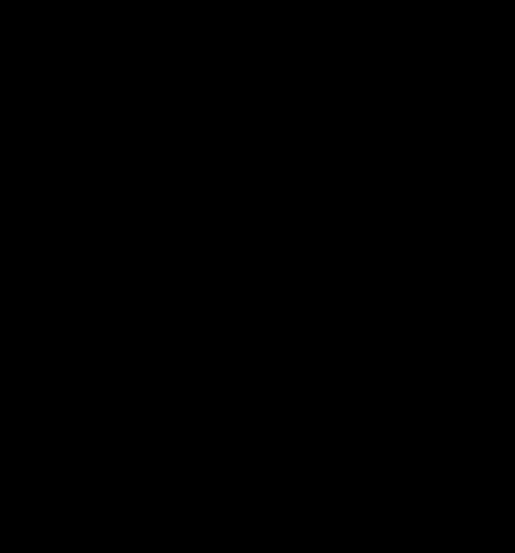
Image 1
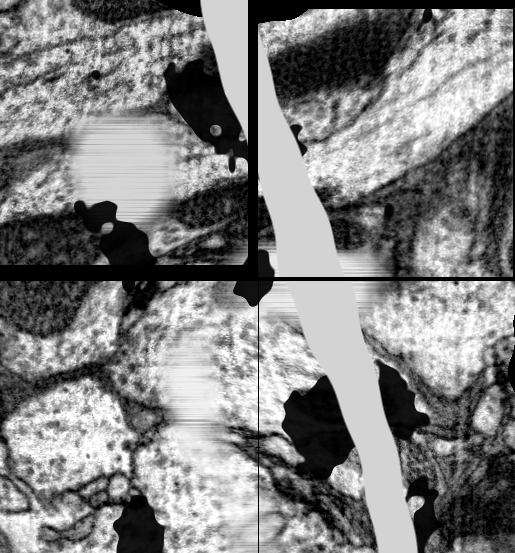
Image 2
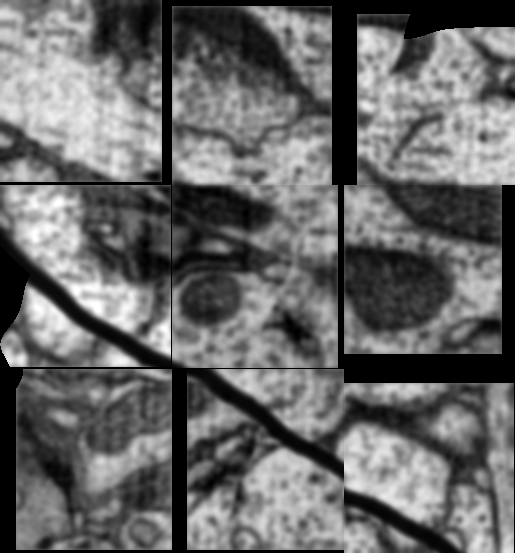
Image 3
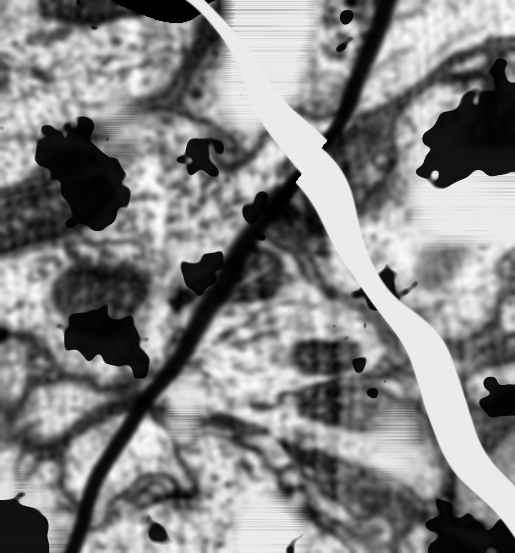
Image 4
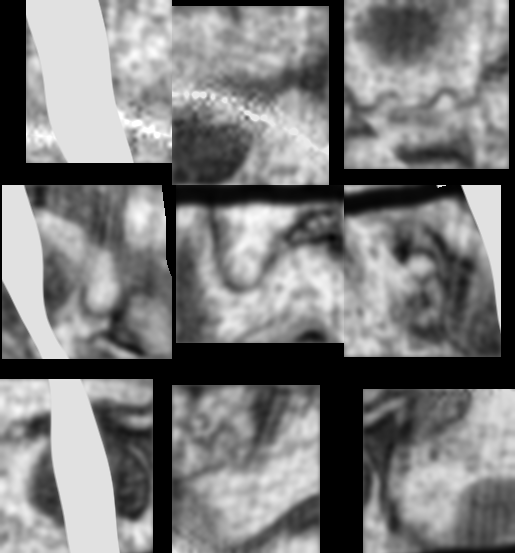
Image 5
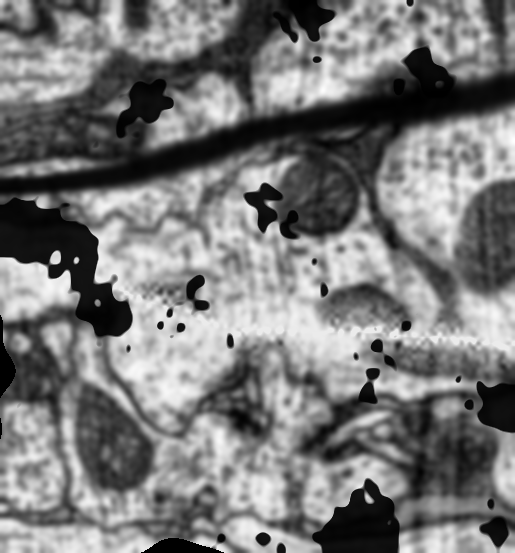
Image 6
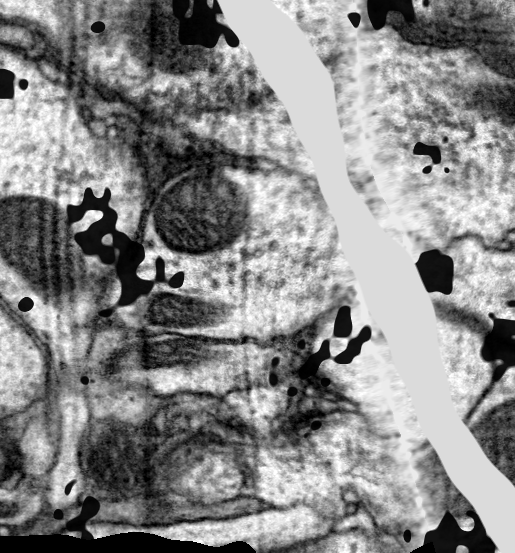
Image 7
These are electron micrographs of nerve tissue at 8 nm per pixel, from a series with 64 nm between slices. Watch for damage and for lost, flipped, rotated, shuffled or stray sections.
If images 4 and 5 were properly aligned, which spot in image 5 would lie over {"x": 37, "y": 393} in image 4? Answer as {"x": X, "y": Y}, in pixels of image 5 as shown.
{"x": 356, "y": 148}

